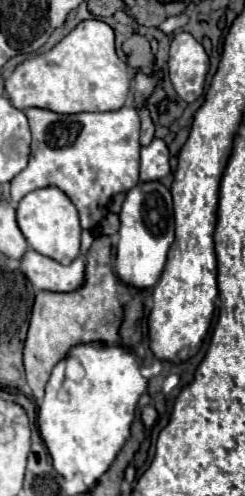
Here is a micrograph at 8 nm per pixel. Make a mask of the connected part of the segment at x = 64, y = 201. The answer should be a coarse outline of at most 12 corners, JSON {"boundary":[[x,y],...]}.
{"boundary":[[57,187],[27,193],[17,225],[33,251],[79,255],[77,207]]}

